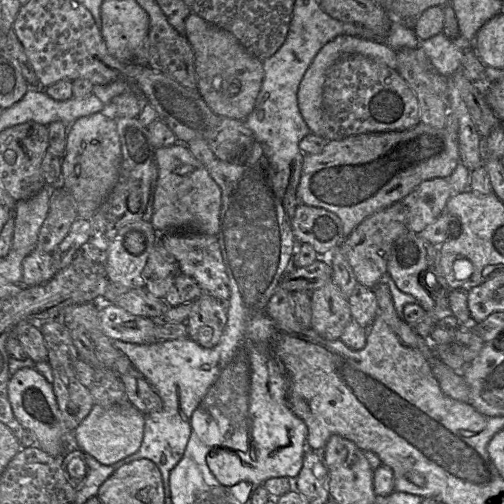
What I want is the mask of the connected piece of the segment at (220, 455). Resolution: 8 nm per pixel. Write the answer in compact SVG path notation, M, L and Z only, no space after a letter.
M218 448L208 454L206 458L207 465L214 475L214 477L224 486L233 486L231 480L228 480L231 475L238 473L257 473L256 469L253 470L251 465L244 463L235 452Z

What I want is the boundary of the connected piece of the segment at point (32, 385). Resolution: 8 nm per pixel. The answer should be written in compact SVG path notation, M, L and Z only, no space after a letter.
M24 367L13 374L8 383L8 399L13 413L24 429L33 432L37 447L54 458L62 458L67 451L78 448L61 417L52 384L34 368Z

